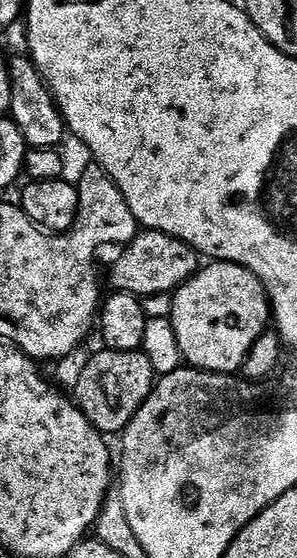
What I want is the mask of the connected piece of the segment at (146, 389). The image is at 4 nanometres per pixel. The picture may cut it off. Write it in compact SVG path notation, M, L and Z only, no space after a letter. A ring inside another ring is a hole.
M102 348L88 358L85 370L73 389L73 400L83 411L84 417L95 426L99 433L120 435L125 432L131 419L139 411L139 407L143 407L143 403L151 395L154 384L153 361L145 354L145 351L111 351Z

